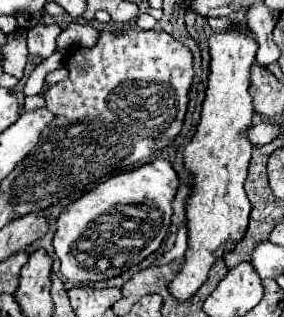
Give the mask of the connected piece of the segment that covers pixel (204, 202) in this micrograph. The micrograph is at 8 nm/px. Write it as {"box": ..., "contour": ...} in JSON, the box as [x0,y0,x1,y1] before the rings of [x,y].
{"box":[169,21,257,301],"contour":[[[239,21],[233,27],[211,35],[209,39],[209,77],[207,77],[207,89],[205,89],[205,99],[201,105],[201,119],[197,125],[197,131],[193,139],[185,145],[183,149],[183,167],[191,177],[191,193],[185,199],[185,219],[187,219],[187,251],[185,251],[185,263],[177,277],[169,283],[169,293],[173,295],[175,301],[187,301],[197,293],[197,289],[207,281],[209,269],[217,259],[221,259],[225,253],[235,249],[237,241],[247,231],[247,219],[251,211],[251,203],[247,199],[247,193],[243,189],[243,183],[247,179],[247,167],[251,159],[253,145],[247,139],[245,131],[251,127],[251,119],[255,115],[253,105],[251,105],[251,95],[249,95],[249,69],[255,63],[255,53],[257,53],[257,39],[247,27],[247,21]]]}

